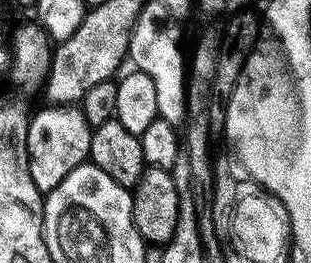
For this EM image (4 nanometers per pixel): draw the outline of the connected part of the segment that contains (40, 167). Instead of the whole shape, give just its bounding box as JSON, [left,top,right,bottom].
[28,104,92,196]

